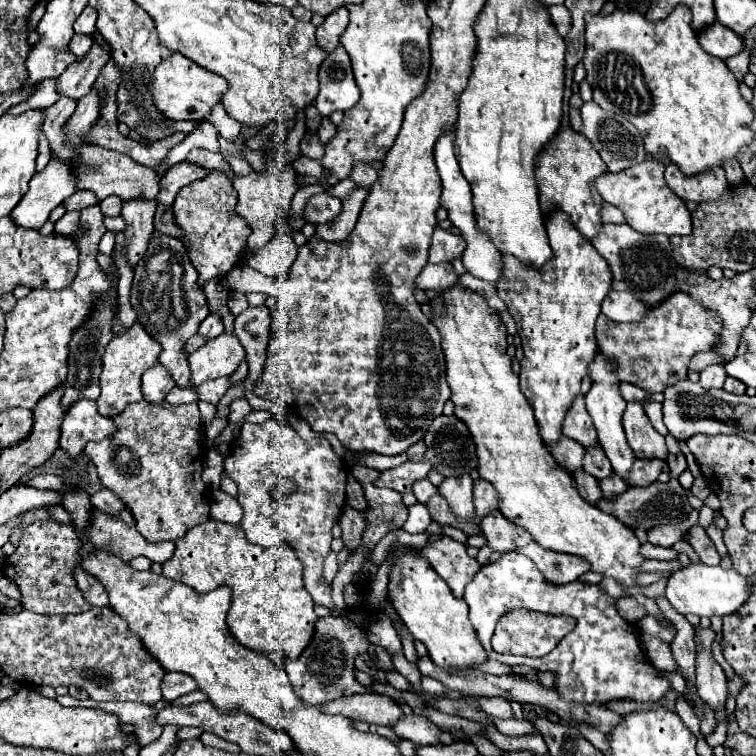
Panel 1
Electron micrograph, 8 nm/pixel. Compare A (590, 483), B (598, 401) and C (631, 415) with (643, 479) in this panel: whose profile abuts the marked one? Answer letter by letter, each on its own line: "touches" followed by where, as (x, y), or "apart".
A: apart
B: touches (631, 468)
C: touches (651, 458)

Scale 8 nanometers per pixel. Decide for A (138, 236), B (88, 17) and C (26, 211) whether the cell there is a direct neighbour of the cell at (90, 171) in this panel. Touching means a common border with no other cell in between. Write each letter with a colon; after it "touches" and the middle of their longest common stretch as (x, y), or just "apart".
A: touches (141, 199)
B: apart
C: touches (75, 174)

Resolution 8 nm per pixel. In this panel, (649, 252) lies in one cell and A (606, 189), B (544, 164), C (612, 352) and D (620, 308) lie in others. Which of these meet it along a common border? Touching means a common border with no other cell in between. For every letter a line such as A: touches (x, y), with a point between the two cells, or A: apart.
A: touches (644, 233)
B: touches (598, 233)
C: touches (663, 300)
D: touches (632, 296)

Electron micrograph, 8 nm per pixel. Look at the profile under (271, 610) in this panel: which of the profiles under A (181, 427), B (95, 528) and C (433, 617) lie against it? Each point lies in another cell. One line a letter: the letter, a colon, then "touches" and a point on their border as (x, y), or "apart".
A: touches (191, 528)
B: touches (171, 554)
C: apart

